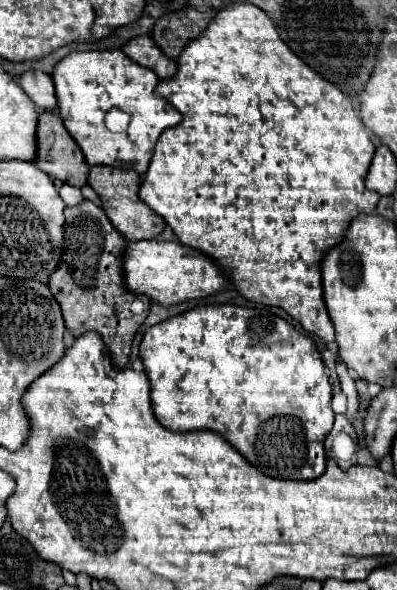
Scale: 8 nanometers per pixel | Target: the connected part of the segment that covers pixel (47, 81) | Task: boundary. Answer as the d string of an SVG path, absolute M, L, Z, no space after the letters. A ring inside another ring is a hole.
M25 71L19 75L21 89L31 97L31 101L37 105L39 111L55 111L57 97L53 89L53 81L43 71Z

